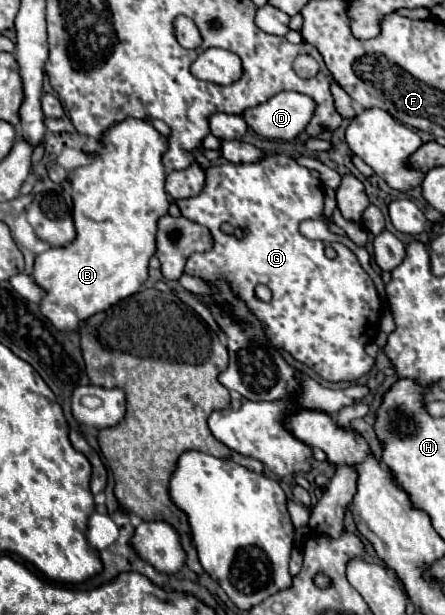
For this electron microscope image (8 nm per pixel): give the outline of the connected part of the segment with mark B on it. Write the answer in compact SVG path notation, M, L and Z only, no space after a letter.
M125 119L123 123L117 123L113 125L105 137L103 137L103 151L101 153L95 153L95 161L91 165L85 165L85 167L77 167L73 171L73 177L71 177L71 187L73 187L73 219L75 219L75 229L77 229L77 237L73 243L69 243L67 247L51 247L47 249L45 253L37 255L35 257L35 263L33 263L33 281L45 289L45 297L41 299L41 313L55 325L55 329L63 331L63 333L77 333L79 325L93 317L95 313L101 313L101 311L107 311L111 305L115 305L117 301L129 297L129 295L135 295L141 285L147 281L147 269L149 269L149 259L153 257L155 253L155 231L157 231L157 219L163 217L169 209L169 201L167 201L167 191L165 191L165 171L163 171L163 163L161 163L161 155L167 151L167 137L163 137L151 123L145 123L145 121L139 121L139 119Z

